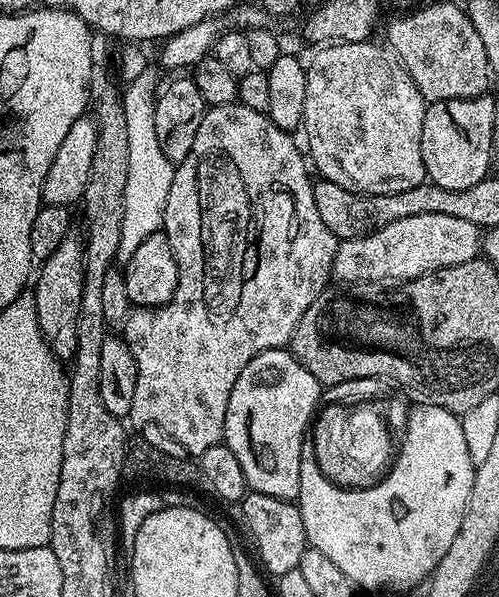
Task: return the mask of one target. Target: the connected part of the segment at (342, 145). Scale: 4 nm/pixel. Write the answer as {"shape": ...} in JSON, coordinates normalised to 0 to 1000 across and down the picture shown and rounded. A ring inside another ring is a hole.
{"shape":[[[735,69],[729,72],[665,72],[645,75],[637,85],[613,106],[613,134],[617,151],[609,154],[609,196],[605,198],[603,218],[613,219],[613,240],[617,248],[617,266],[625,275],[627,285],[643,298],[665,303],[699,320],[711,320],[715,327],[776,327],[778,323],[810,323],[810,317],[834,317],[834,310],[856,305],[854,285],[850,283],[850,263],[842,263],[842,229],[850,216],[850,189],[856,183],[854,166],[834,149],[834,136],[818,122],[814,111],[804,99],[782,84],[780,77],[764,70]]]}

